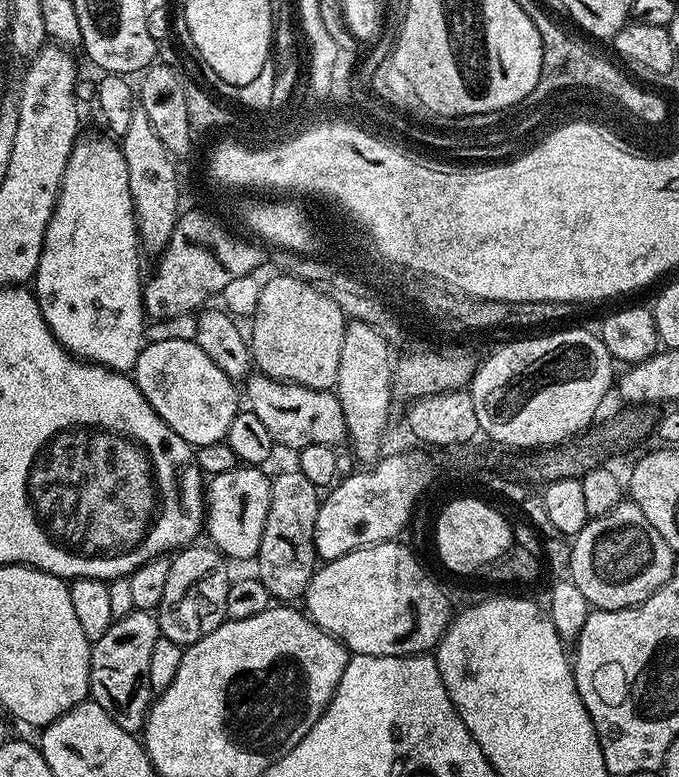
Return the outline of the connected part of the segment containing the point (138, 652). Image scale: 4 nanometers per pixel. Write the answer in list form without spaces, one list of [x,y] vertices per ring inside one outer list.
[[[133,610],[121,620],[113,620],[110,630],[92,644],[90,696],[122,730],[136,734],[148,720],[154,693],[150,686],[150,654],[154,642],[162,639],[160,621],[152,612]]]

